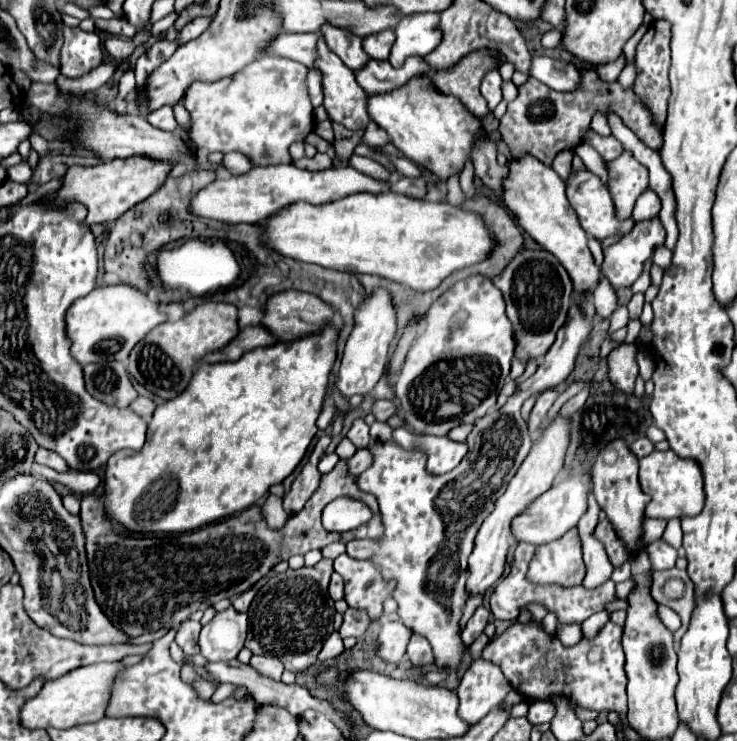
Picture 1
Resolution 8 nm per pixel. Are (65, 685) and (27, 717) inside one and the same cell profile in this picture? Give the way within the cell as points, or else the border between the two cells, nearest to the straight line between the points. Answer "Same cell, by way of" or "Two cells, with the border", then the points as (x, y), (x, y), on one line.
Same cell, by way of (48, 705)

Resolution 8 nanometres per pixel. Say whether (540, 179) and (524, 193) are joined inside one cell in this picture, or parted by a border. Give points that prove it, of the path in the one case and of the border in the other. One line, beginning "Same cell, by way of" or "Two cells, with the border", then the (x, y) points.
Same cell, by way of (536, 190)

